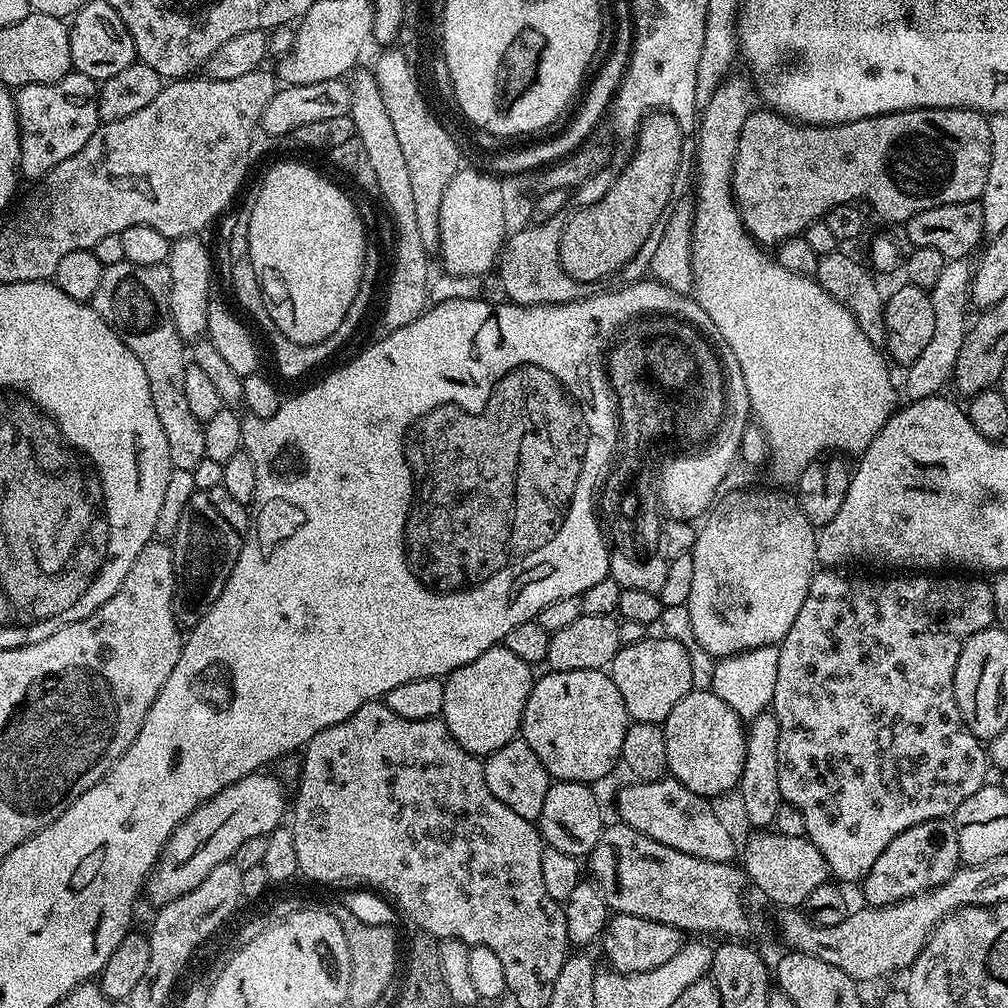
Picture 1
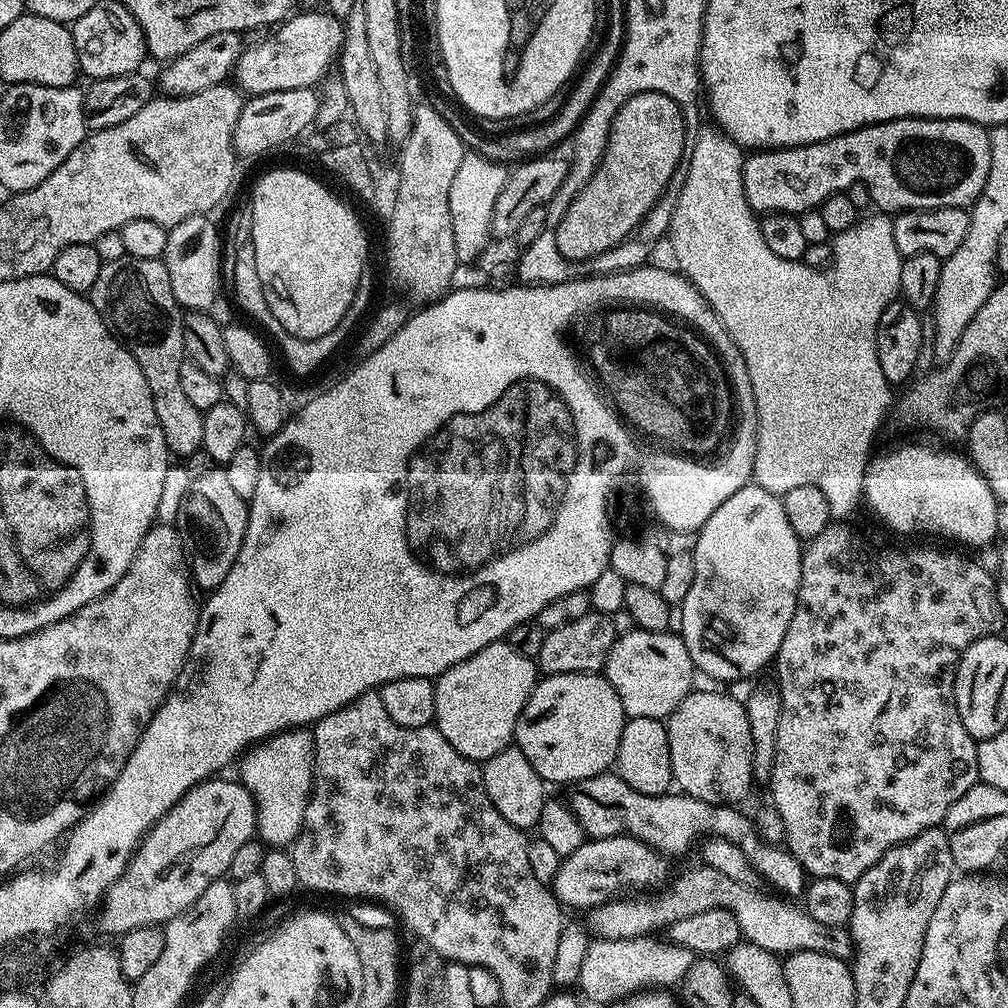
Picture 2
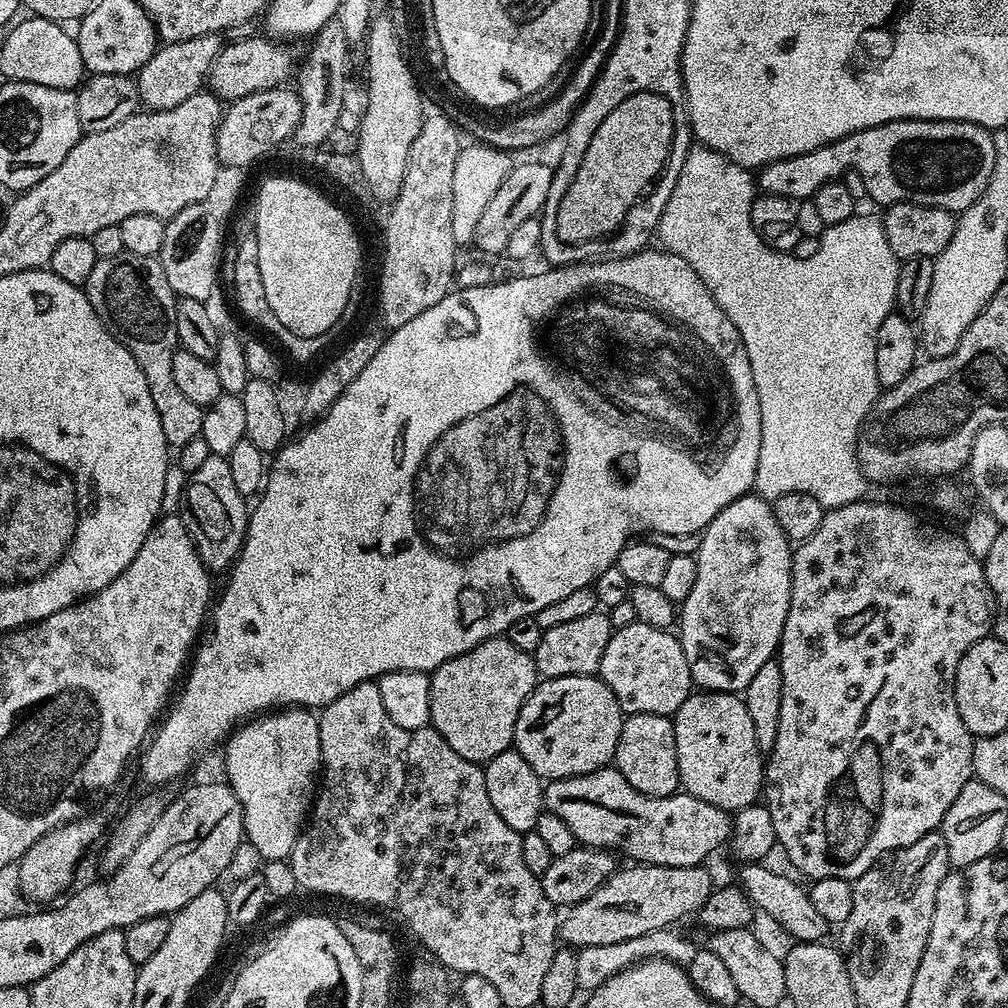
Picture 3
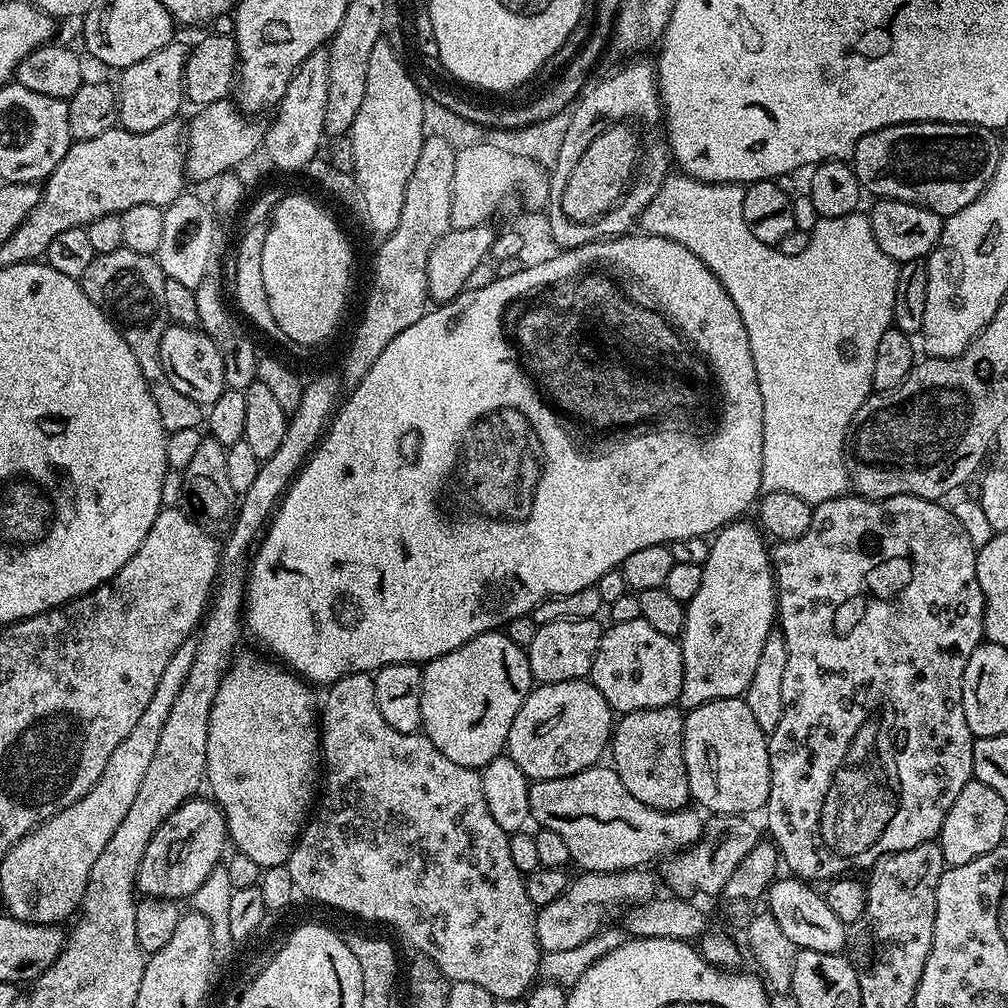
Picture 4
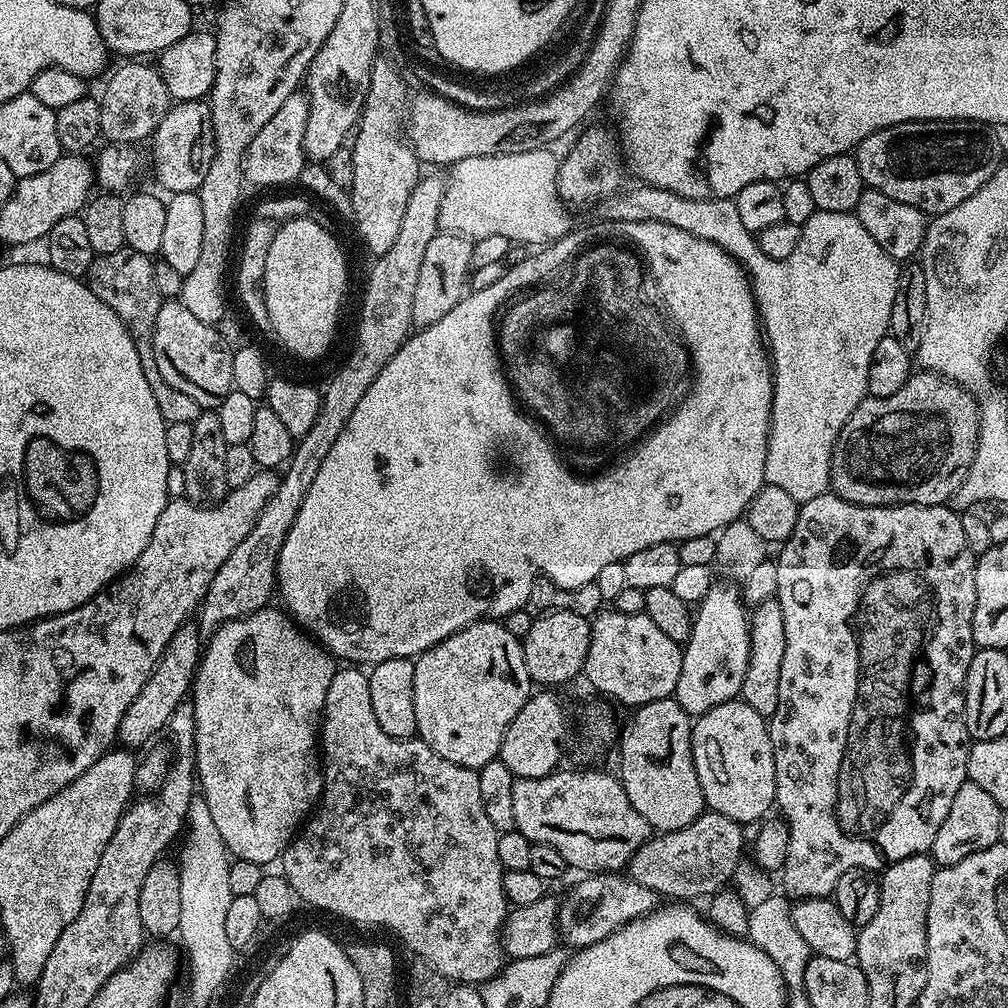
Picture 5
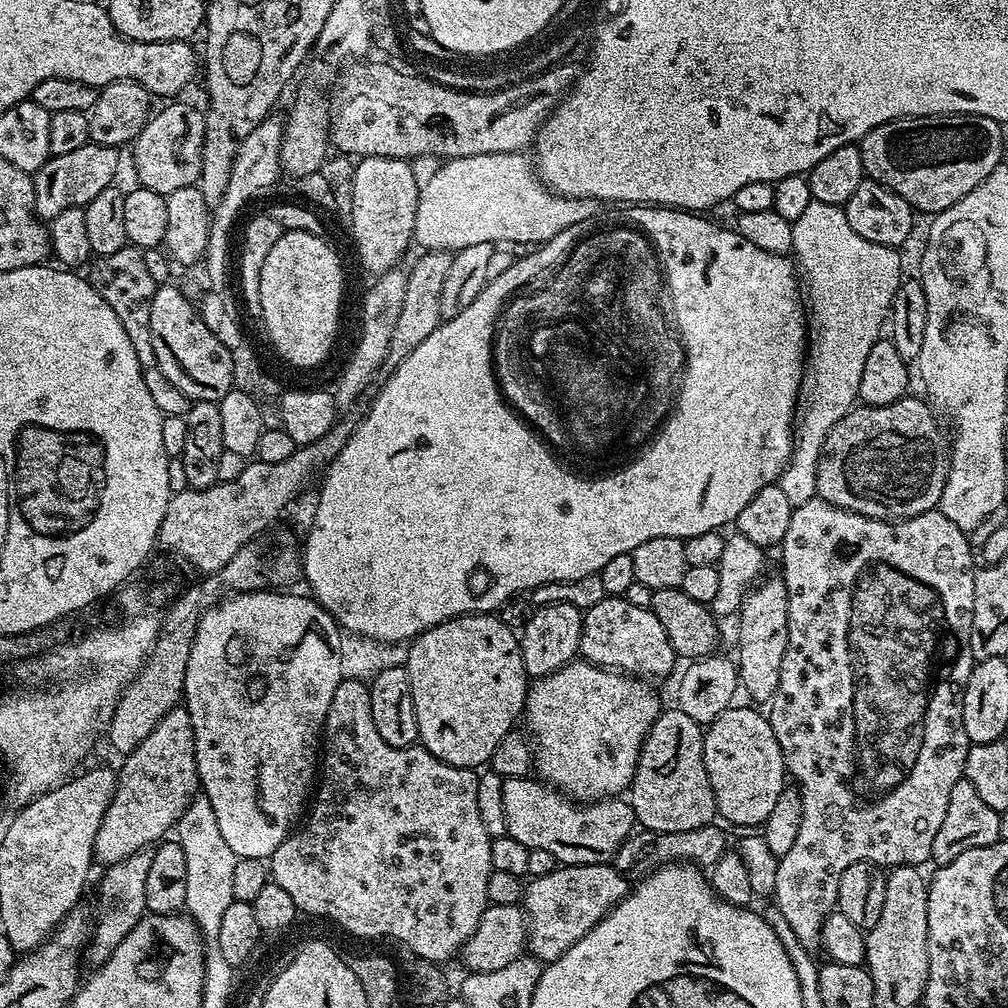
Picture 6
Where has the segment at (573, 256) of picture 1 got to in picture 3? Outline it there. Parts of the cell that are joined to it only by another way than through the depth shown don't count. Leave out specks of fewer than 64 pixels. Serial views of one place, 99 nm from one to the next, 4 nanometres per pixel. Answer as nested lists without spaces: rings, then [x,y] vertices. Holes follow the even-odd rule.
[[[639,92],[630,98],[626,98],[626,102],[614,106],[614,110],[610,110],[610,114],[606,114],[606,122],[602,122],[602,126],[598,126],[594,138],[590,138],[590,146],[586,148],[586,154],[582,158],[582,166],[578,166],[578,174],[574,174],[574,182],[570,182],[570,187],[566,189],[566,195],[562,198],[562,203],[558,205],[558,226],[556,229],[561,244],[585,244],[591,240],[611,237],[616,229],[629,219],[628,211],[639,202],[640,195],[659,178],[660,171],[663,170],[664,163],[667,162],[668,155],[672,152],[672,135],[676,132],[676,112],[672,108],[675,108],[673,101],[666,96],[659,96],[653,92]]]

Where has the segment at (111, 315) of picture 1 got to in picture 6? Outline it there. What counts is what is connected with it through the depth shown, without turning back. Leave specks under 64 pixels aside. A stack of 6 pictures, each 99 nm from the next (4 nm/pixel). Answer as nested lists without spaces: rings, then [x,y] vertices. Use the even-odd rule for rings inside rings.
[[[125,246],[114,254],[95,257],[91,261],[91,268],[92,273],[87,273],[86,279],[92,285],[92,289],[106,302],[106,306],[110,306],[114,314],[118,314],[118,322],[122,322],[122,330],[126,330],[126,338],[130,338],[130,346],[134,346],[134,354],[138,354],[142,378],[146,382],[146,390],[150,390],[150,398],[154,398],[154,406],[158,406],[158,410],[164,416],[187,416],[194,402],[186,394],[182,394],[182,390],[178,390],[178,386],[174,386],[174,382],[170,382],[166,374],[162,374],[162,366],[158,366],[158,358],[154,354],[154,338],[150,330],[150,302],[154,302],[154,294],[158,286],[154,278],[150,278],[150,270],[146,267],[143,251],[139,248]]]

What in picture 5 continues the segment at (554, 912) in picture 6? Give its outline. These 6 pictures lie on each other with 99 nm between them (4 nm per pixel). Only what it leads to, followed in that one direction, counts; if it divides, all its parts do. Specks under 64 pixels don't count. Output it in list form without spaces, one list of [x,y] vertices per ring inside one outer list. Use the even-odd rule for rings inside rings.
[[[597,872],[585,875],[581,880],[584,881],[569,894],[568,901],[563,901],[558,917],[559,935],[569,949],[579,950],[590,946],[594,942],[602,942],[602,938],[617,932],[623,924],[628,924],[631,920],[637,920],[638,917],[646,915],[647,912],[653,911],[657,907],[658,897],[656,892],[646,886],[642,886],[642,882],[634,882],[632,877],[627,874],[621,874],[620,872]]]

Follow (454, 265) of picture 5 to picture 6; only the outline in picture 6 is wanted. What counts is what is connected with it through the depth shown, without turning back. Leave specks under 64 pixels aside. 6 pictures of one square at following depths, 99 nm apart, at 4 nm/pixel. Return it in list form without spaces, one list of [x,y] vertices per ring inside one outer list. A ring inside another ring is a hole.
[[[447,252],[419,253],[416,265],[407,269],[408,281],[406,294],[402,297],[402,311],[398,314],[398,322],[394,325],[394,335],[390,338],[390,350],[386,361],[389,369],[397,368],[442,322],[440,307],[442,306],[442,286],[446,282],[446,273],[450,271],[452,256]]]

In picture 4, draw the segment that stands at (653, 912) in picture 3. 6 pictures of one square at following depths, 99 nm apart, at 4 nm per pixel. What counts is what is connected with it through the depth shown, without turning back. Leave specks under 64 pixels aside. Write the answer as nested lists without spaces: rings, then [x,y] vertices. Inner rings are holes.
[[[629,868],[626,872],[584,872],[577,880],[575,877],[561,896],[543,905],[536,913],[536,937],[541,953],[582,946],[582,942],[594,938],[602,931],[605,927],[604,919],[615,908],[624,910],[653,899],[657,895],[658,880],[653,873],[652,876],[648,870]]]

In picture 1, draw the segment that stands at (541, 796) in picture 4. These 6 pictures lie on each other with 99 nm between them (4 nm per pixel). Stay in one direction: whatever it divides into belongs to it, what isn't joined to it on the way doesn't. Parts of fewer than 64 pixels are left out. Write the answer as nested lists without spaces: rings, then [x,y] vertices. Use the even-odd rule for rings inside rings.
[[[756,830],[751,834],[742,844],[742,867],[751,887],[756,887],[766,899],[784,908],[796,908],[818,886],[829,883],[828,863],[807,836],[791,836],[775,830]]]

